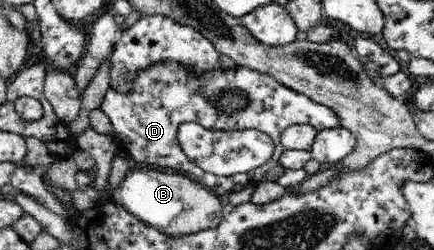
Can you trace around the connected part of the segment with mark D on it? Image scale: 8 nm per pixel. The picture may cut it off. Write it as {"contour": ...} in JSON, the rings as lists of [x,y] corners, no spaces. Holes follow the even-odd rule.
{"contour":[[[173,61],[153,63],[131,79],[129,93],[109,87],[99,109],[109,116],[116,135],[113,141],[119,147],[118,151],[125,151],[139,163],[170,166],[175,171],[195,175],[209,190],[224,196],[234,185],[247,187],[259,184],[268,171],[279,165],[280,155],[284,152],[280,135],[287,127],[307,124],[318,131],[340,127],[340,119],[332,108],[315,103],[306,95],[279,83],[274,77],[245,66],[232,70],[216,67],[213,71],[196,75],[186,65]],[[185,122],[199,123],[205,129],[215,131],[258,129],[271,136],[274,143],[273,155],[267,163],[247,173],[225,176],[206,172],[185,155],[178,142],[178,127]]]}

